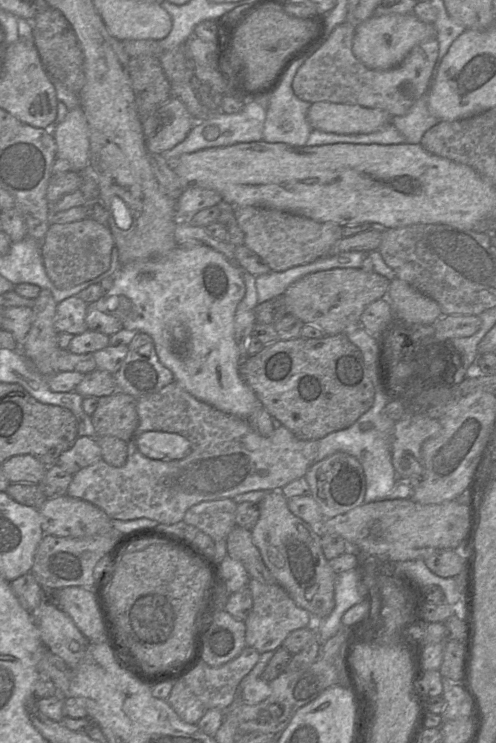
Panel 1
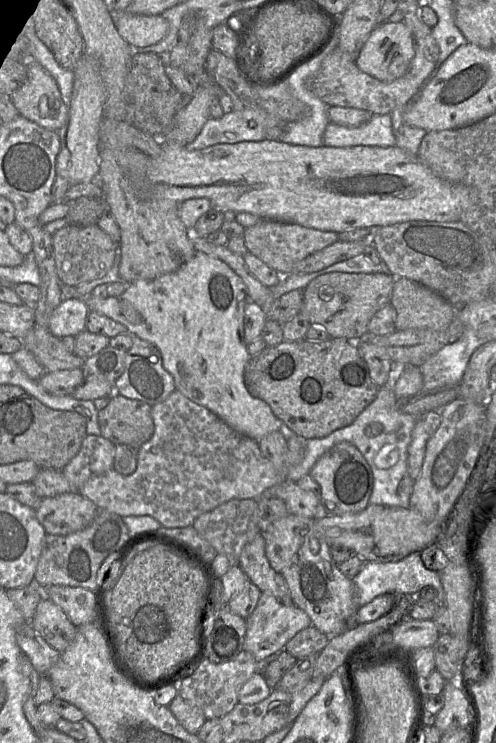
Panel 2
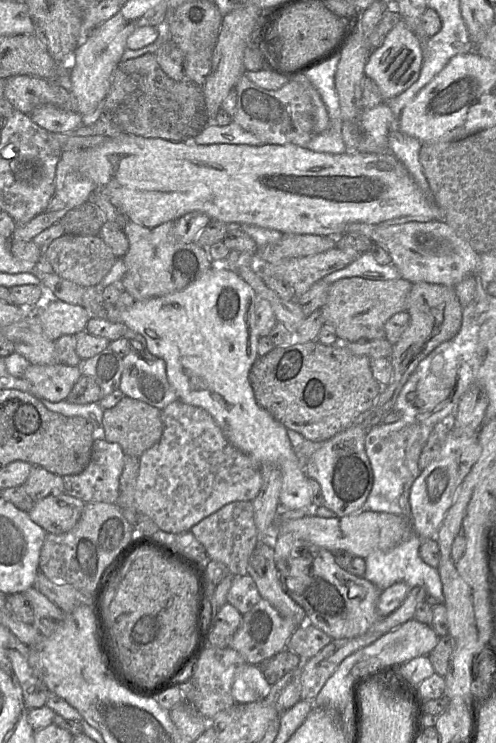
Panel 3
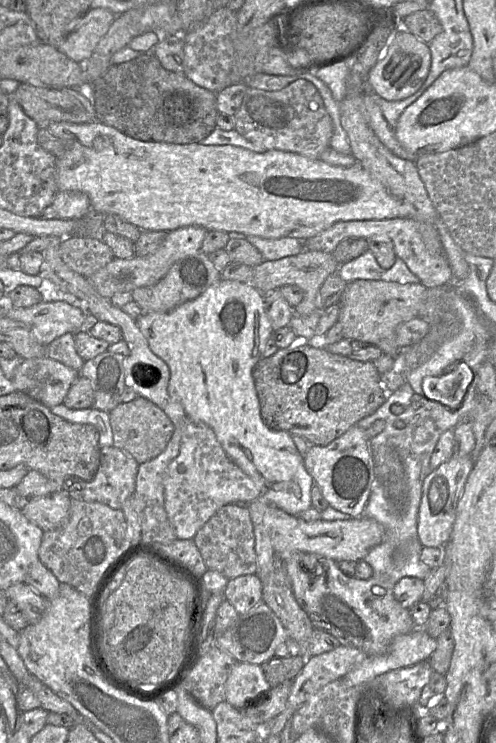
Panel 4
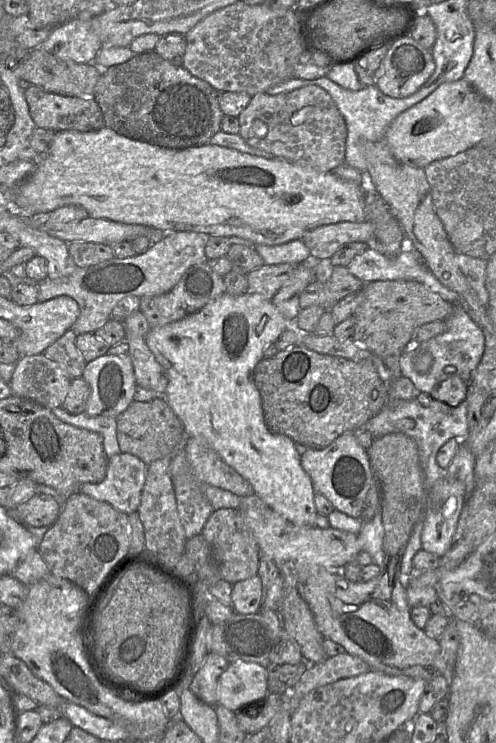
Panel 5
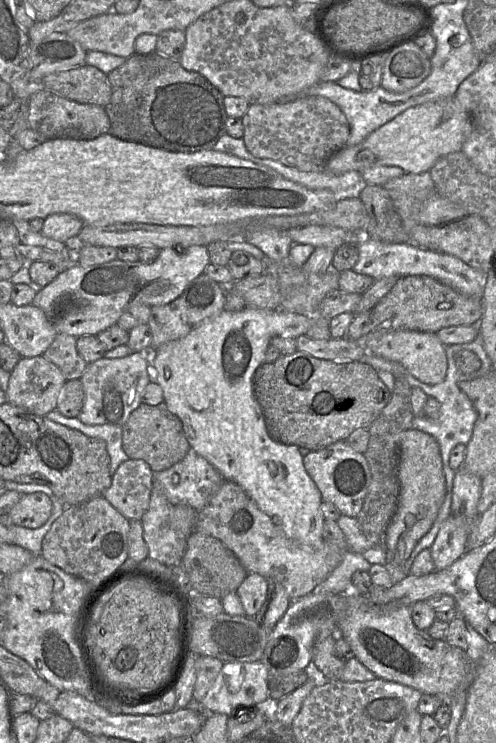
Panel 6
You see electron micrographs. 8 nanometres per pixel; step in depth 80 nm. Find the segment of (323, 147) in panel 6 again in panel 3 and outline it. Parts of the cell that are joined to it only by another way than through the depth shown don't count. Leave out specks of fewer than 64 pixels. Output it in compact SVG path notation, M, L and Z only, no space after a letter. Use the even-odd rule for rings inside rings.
M246 74L234 90L237 104L233 120L244 130L257 136L263 144L294 144L306 148L309 141L329 126L326 106L314 86L302 76L292 77L279 90L266 90L251 82Z

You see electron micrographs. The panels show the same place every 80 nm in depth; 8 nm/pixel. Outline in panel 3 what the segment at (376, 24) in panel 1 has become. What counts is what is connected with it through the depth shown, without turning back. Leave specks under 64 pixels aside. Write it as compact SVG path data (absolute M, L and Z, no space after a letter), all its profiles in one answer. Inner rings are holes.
M402 21L386 36L377 49L371 52L364 71L379 88L385 100L391 100L409 89L420 77L424 61L422 41Z

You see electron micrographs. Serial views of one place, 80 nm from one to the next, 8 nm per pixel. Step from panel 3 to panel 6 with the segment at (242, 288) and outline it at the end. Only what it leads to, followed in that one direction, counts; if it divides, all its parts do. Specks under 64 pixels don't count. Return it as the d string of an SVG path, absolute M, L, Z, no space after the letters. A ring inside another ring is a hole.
M245 307L238 312L231 312L223 310L218 315L203 321L195 329L193 329L185 337L166 343L156 349L154 353L153 366L156 369L157 384L163 390L163 398L167 409L170 413L175 415L182 423L183 431L190 446L195 452L209 462L223 477L225 481L231 481L238 484L246 493L255 501L257 506L266 513L284 532L284 534L291 540L310 547L322 546L324 539L324 516L321 512L321 504L323 502L321 493L317 488L315 482L307 473L303 456L300 453L299 447L295 445L281 444L275 441L268 433L265 424L264 415L257 402L252 388L252 378L256 369L264 363L264 354L267 347L270 345L272 338L276 336L298 338L306 335L311 325L310 318L282 310L266 310L252 307Z

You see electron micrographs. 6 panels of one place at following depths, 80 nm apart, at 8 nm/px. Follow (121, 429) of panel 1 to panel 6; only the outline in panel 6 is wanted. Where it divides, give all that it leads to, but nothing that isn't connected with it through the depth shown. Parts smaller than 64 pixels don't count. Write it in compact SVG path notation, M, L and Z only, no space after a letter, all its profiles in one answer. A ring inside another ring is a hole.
M165 402L149 406L141 403L122 426L122 448L130 459L145 461L153 472L160 472L180 462L191 448L181 421L166 407Z

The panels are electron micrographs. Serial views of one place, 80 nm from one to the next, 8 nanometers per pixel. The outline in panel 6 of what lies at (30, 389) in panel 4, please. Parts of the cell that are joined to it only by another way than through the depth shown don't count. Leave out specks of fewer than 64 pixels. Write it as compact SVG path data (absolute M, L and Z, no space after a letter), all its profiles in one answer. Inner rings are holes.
M44 356L21 357L10 375L6 403L45 416L56 410L65 382L59 368Z

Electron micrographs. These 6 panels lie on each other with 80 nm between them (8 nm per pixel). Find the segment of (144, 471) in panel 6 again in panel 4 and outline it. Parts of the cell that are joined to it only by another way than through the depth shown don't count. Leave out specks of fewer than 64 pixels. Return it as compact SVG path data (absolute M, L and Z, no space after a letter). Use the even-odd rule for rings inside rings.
M110 446L100 449L100 465L95 477L84 481L77 477L65 478L61 491L68 493L71 499L84 502L99 502L112 509L122 509L123 503L133 495L136 487L136 478L139 464L128 453Z

